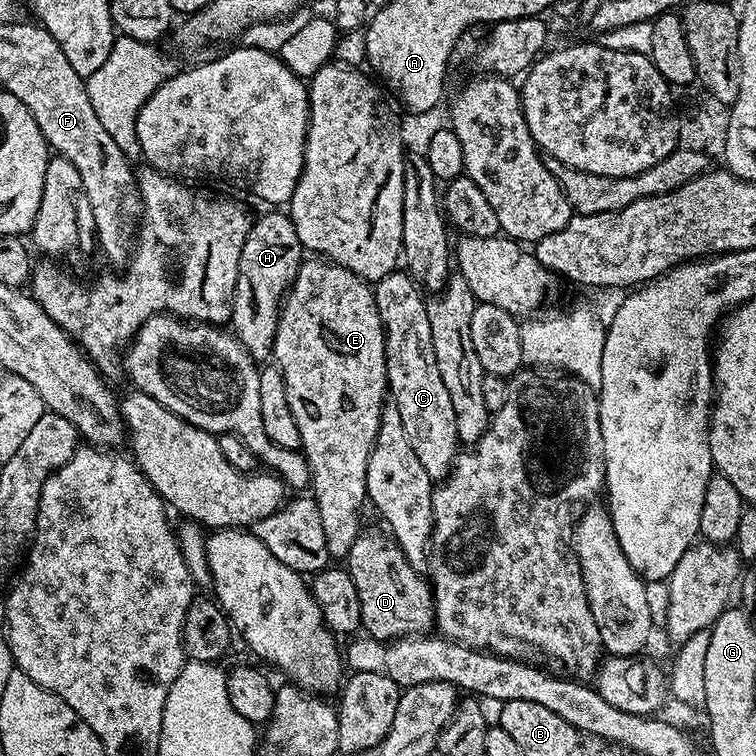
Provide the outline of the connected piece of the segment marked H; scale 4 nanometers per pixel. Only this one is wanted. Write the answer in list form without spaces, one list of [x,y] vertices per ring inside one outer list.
[[[268,210],[265,216],[256,216],[246,234],[242,254],[238,258],[238,274],[232,295],[230,328],[240,345],[253,360],[264,362],[278,344],[276,331],[280,329],[280,306],[292,287],[306,250],[300,244],[298,230],[294,230],[291,215],[284,210]]]

